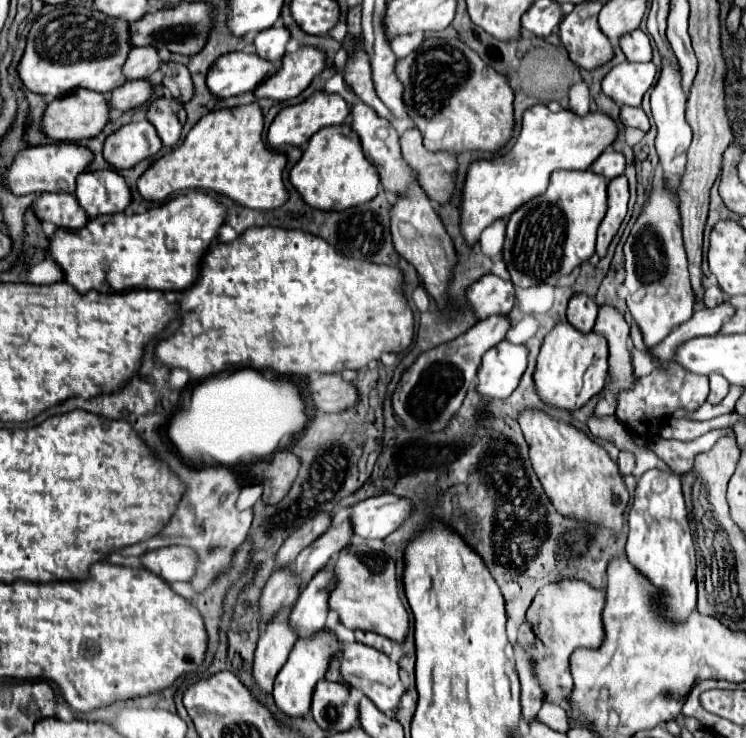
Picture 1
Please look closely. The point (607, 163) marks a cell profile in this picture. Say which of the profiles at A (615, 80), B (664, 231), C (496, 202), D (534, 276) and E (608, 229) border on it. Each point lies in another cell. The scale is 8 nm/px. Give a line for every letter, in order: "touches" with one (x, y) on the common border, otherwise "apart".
A: apart
B: apart
C: touches (598, 156)
D: touches (598, 174)
E: touches (616, 176)

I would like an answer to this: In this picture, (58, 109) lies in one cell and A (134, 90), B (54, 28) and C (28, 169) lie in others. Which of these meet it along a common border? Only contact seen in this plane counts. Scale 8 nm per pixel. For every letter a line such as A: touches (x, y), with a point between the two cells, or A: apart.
A: touches (109, 104)
B: touches (80, 88)
C: touches (67, 140)

